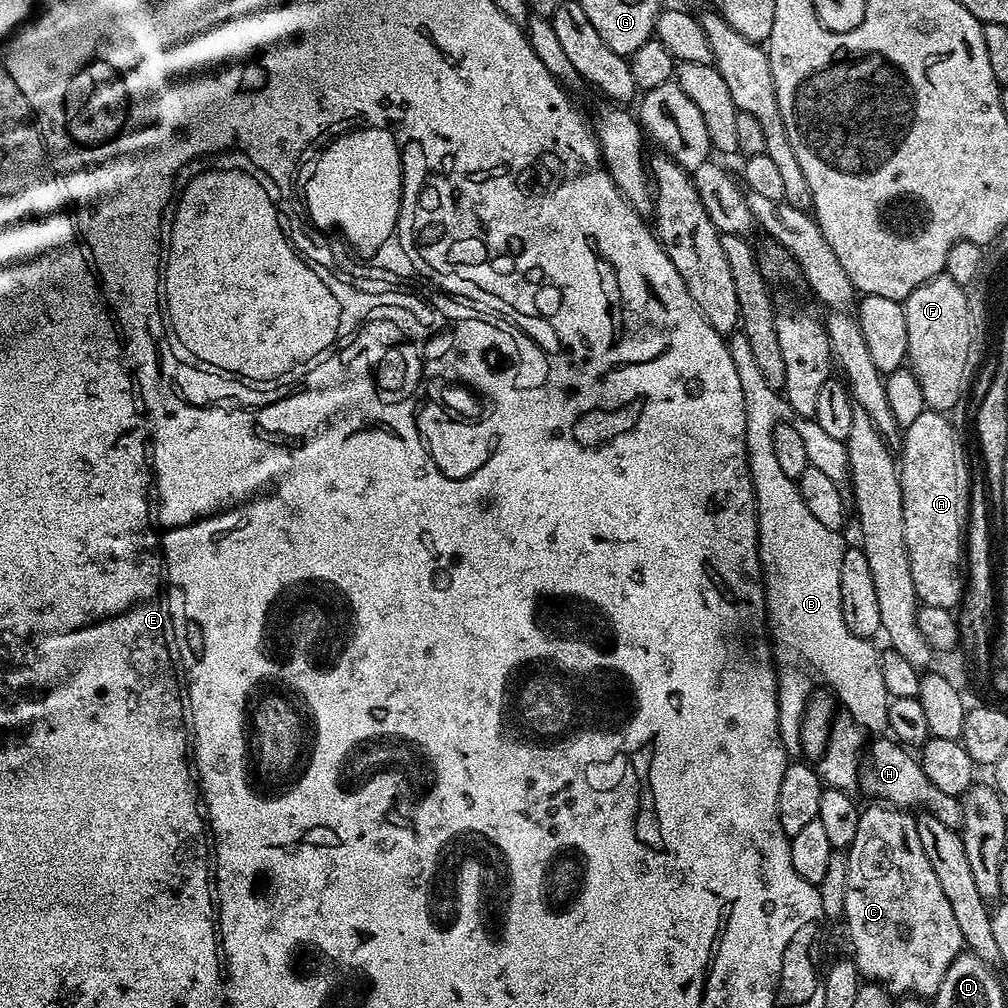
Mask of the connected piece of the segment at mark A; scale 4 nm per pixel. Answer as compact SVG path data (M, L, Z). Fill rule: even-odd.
M925 410L922 414L918 414L918 418L914 418L914 422L910 422L903 429L902 432L902 441L904 440L904 445L901 446L900 452L898 448L898 467L900 470L900 482L902 490L902 522L904 523L904 529L906 530L906 550L908 551L908 557L910 558L910 575L914 577L914 590L916 591L917 601L921 605L929 604L930 606L938 606L939 608L947 608L949 610L955 609L957 605L961 603L964 599L964 586L966 583L966 572L962 565L966 560L966 529L968 526L968 485L970 483L970 475L968 476L968 460L964 457L964 448L960 445L960 436L956 433L956 428L954 425L948 421L949 417L943 412L933 412L931 410Z

